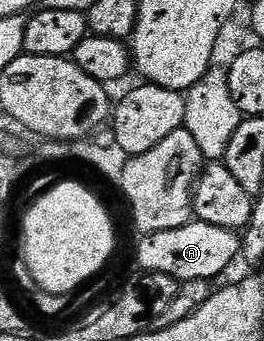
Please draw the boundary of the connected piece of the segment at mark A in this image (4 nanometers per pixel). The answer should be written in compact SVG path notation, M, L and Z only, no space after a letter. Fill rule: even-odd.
M196 219L188 225L175 227L171 231L147 233L137 245L137 261L146 273L171 275L179 283L203 279L213 281L220 272L241 252L242 238L234 230L215 227Z

